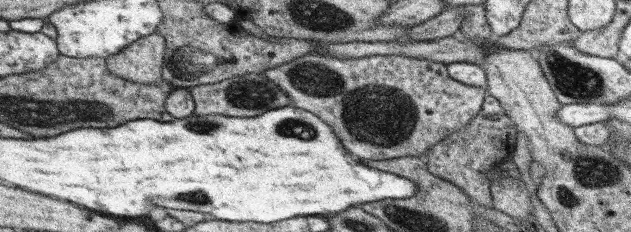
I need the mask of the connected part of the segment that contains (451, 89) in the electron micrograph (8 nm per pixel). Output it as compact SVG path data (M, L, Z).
M308 54L308 56L300 56L288 64L282 64L278 68L266 68L262 72L270 82L274 82L278 88L284 90L284 94L288 96L288 100L294 102L294 108L306 110L316 114L322 122L328 122L330 126L334 126L334 130L338 130L338 138L342 138L342 142L346 142L346 150L350 150L350 154L358 156L358 158L366 158L366 160L394 160L394 158L420 158L420 154L428 148L432 148L436 142L442 142L446 136L454 134L456 130L462 130L464 126L470 124L470 120L480 114L482 104L484 104L484 88L482 86L468 86L462 84L458 80L452 80L448 76L448 66L440 64L440 62L426 62L426 60L418 60L418 58L404 58L404 56L368 56L368 58L328 58L328 56L320 56L320 54Z

